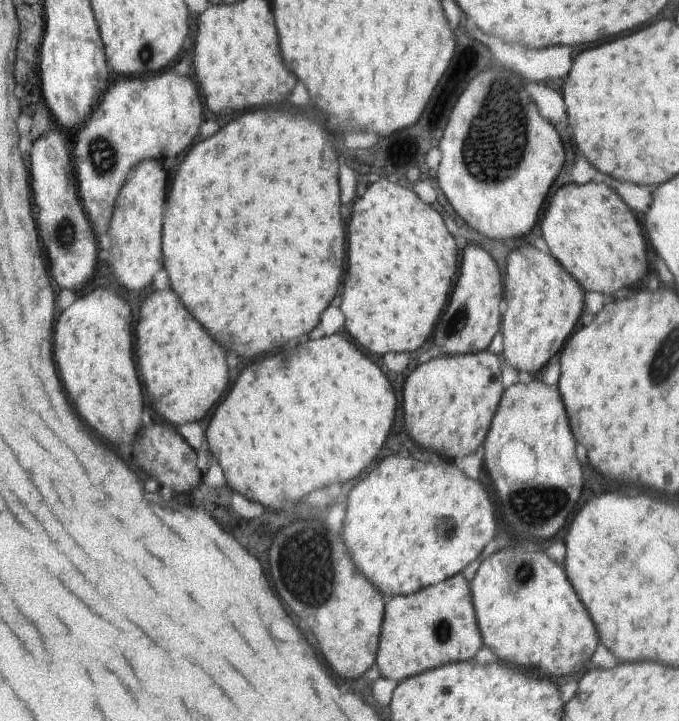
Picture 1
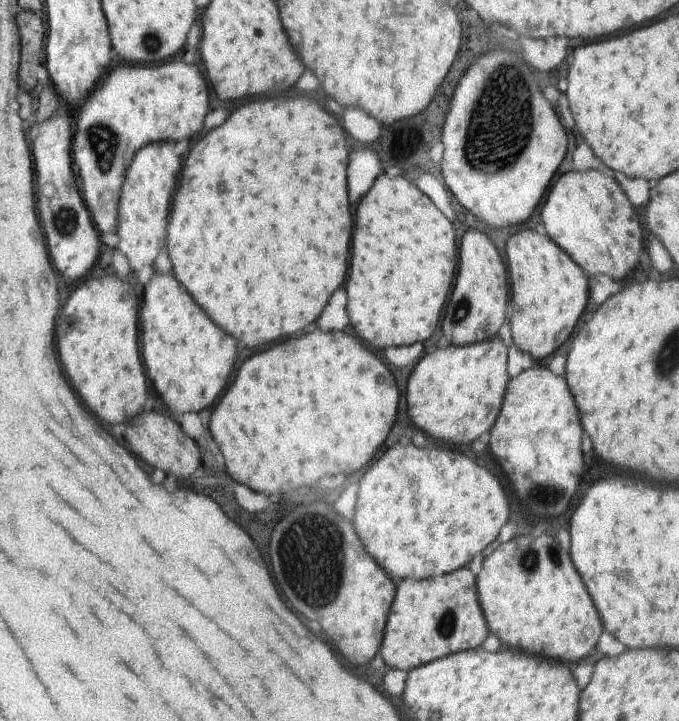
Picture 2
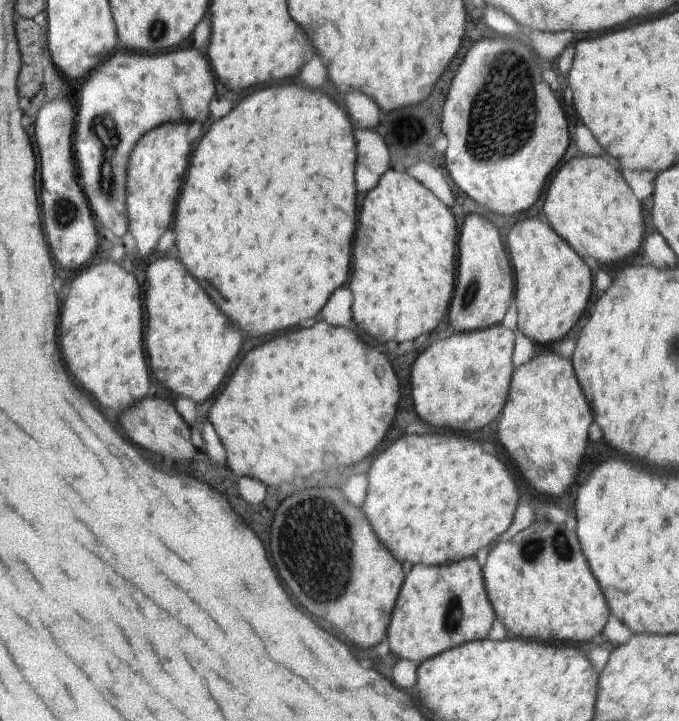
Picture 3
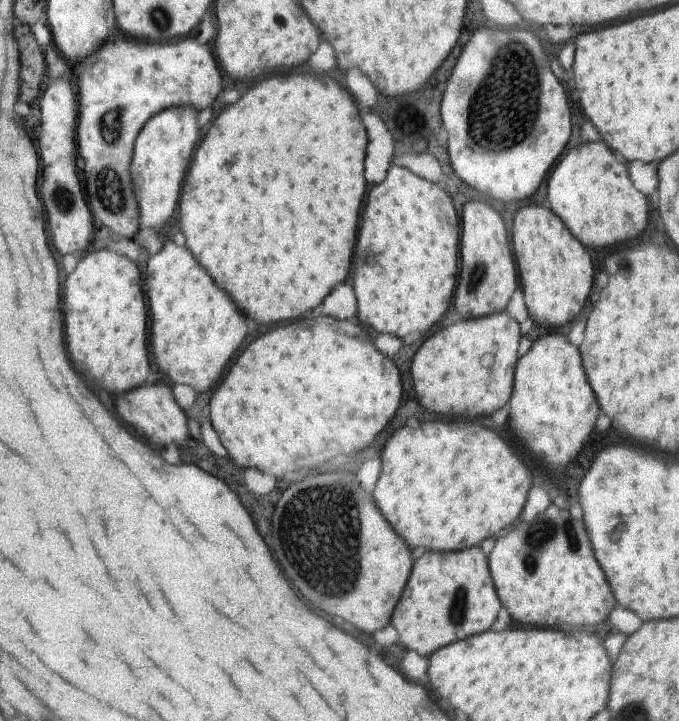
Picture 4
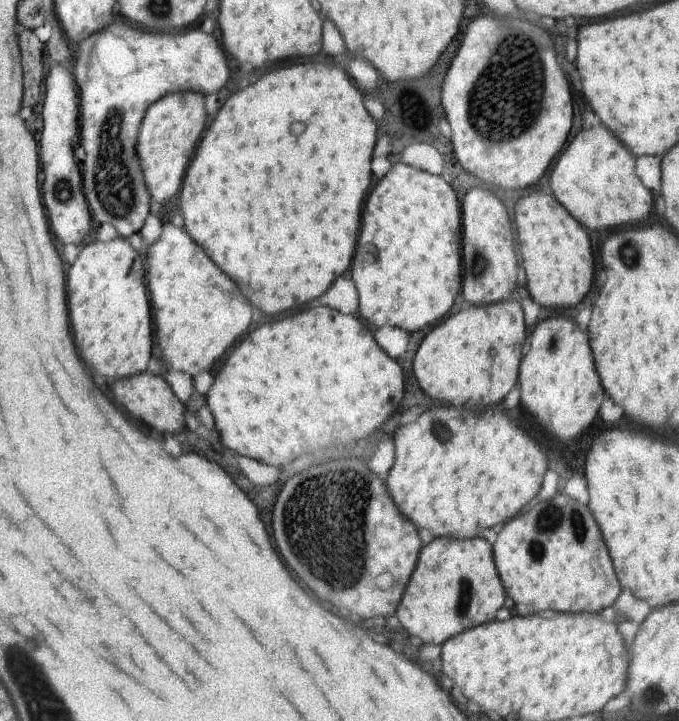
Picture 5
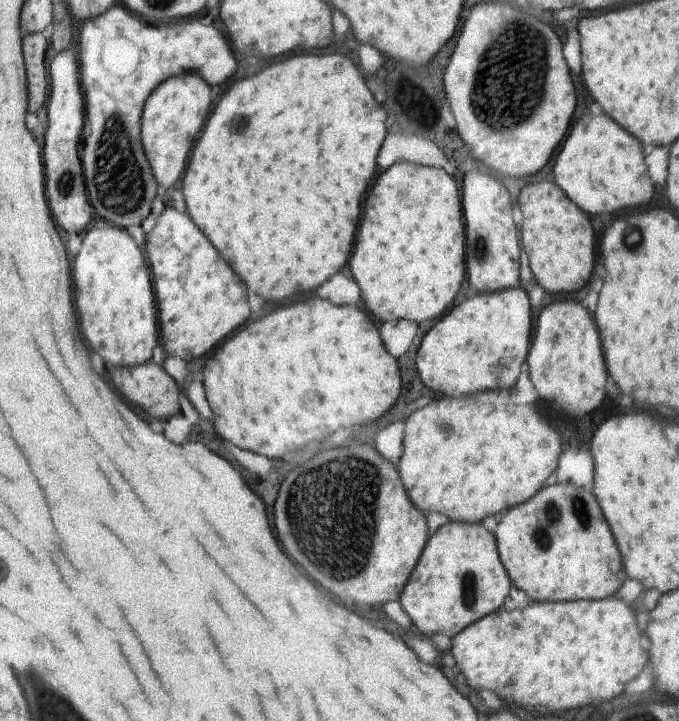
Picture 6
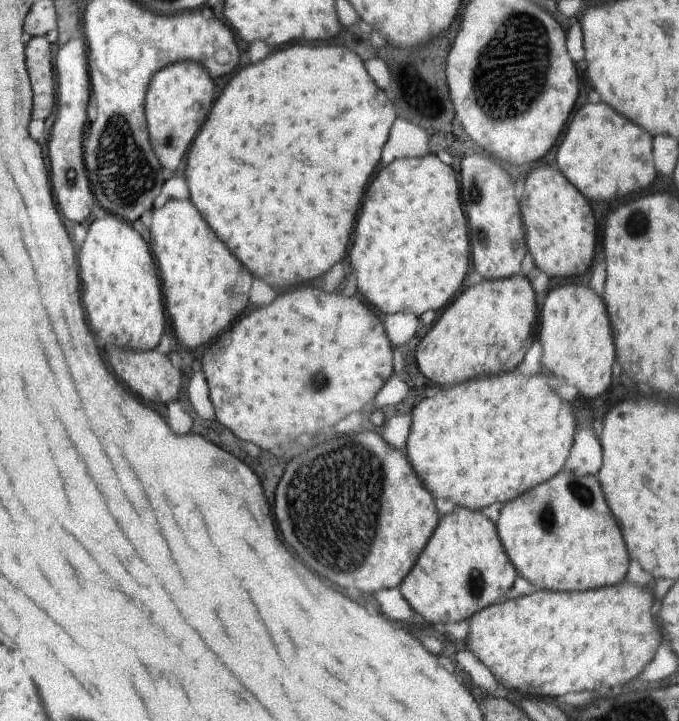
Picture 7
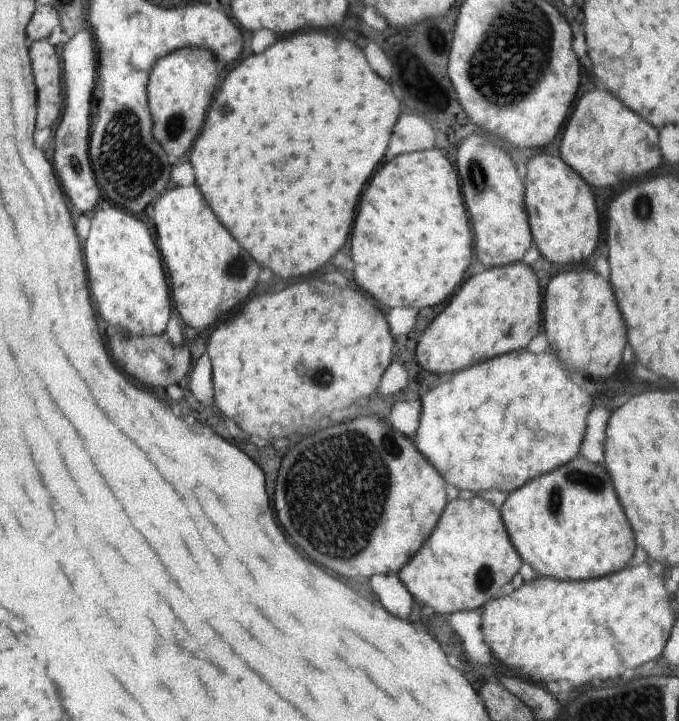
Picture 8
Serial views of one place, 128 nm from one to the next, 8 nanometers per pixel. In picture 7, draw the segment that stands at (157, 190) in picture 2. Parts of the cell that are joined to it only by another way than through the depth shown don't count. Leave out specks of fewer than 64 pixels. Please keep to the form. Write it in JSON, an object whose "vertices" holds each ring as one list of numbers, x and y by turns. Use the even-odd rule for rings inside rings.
{"vertices":[[176,62,156,72,145,96,150,144,167,175,173,175,212,110,214,82,198,62]]}

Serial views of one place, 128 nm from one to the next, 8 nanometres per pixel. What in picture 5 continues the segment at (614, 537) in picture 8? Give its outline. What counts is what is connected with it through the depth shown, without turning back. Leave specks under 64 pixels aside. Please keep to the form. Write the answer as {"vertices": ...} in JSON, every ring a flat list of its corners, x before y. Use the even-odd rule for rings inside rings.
{"vertices":[[558,493,550,500,533,503,518,513,512,520,497,529,497,537,492,545,492,556,502,588,515,606,531,606,537,615,598,614,616,602,623,591,614,572,612,558,604,544,602,532,590,512,590,508,564,493]]}

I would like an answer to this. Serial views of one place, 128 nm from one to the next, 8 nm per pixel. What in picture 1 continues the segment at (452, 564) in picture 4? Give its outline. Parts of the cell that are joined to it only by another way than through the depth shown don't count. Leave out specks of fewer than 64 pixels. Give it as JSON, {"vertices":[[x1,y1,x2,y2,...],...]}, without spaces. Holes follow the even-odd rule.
{"vertices":[[462,573,408,596,386,594,383,601,384,622,376,662,386,678,402,682,444,664,468,662,482,648,470,585]]}

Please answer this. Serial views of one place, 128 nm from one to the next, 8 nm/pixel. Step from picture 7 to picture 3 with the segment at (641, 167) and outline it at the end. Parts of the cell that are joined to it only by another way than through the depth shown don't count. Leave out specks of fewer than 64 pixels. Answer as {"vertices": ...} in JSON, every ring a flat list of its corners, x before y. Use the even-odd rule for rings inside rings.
{"vertices":[[601,151,596,158,576,156,568,160,554,174,543,208,552,230,582,258,592,256,598,263,610,264,640,250,644,236,642,203,630,190,618,165]]}

